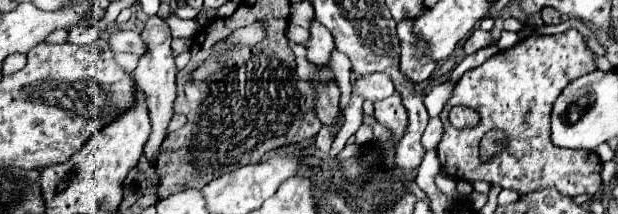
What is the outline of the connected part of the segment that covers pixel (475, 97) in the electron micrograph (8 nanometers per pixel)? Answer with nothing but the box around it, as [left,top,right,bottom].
[437,30,601,196]

